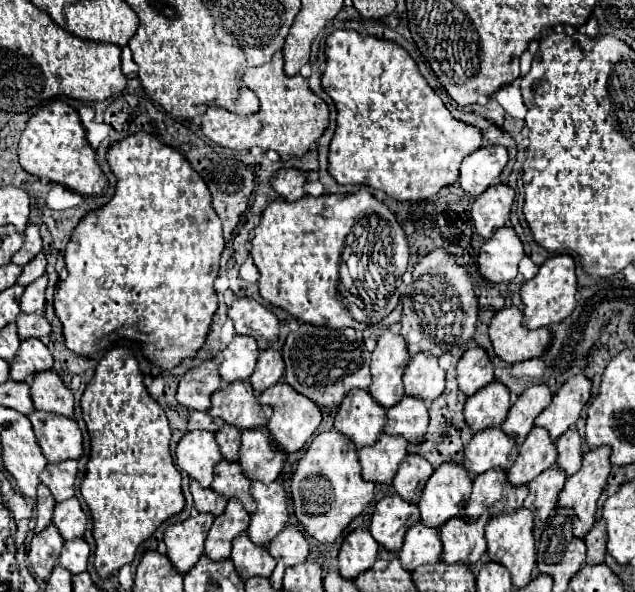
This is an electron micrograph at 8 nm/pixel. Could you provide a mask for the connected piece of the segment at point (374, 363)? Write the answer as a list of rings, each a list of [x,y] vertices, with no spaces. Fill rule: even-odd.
[[[386,329],[380,335],[378,345],[372,353],[372,361],[370,361],[372,385],[368,389],[372,399],[384,409],[396,405],[404,397],[402,373],[408,361],[410,361],[410,355],[408,355],[404,337]]]

